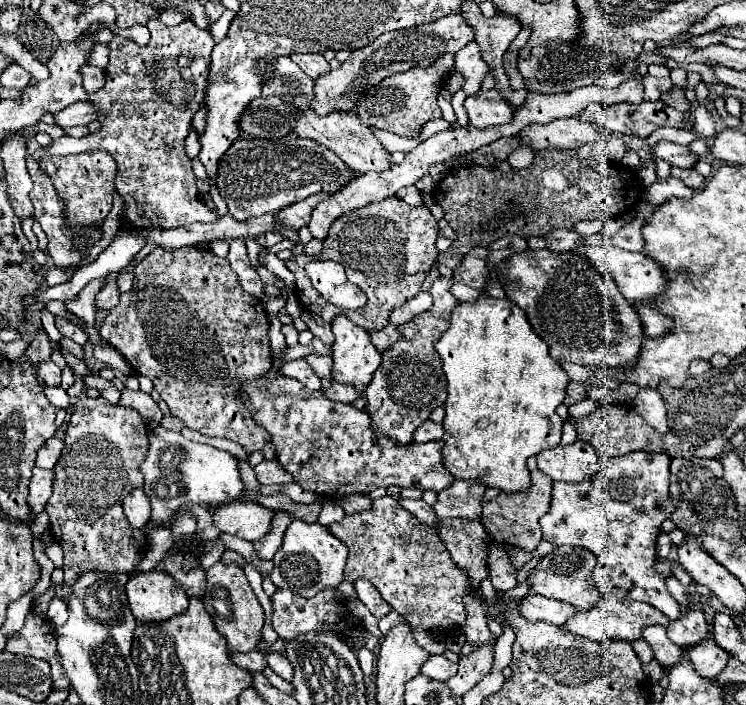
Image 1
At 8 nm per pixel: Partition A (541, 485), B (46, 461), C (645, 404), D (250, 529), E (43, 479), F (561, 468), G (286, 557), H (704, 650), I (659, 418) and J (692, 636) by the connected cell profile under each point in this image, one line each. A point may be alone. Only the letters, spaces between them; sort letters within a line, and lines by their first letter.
A
B
C I
D
E
F
G
H
J

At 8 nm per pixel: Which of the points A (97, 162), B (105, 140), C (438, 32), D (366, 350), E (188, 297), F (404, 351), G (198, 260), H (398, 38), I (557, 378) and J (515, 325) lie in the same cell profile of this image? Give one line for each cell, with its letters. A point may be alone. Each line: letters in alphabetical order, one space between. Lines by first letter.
A
B
C H
D
E G
F
I J

